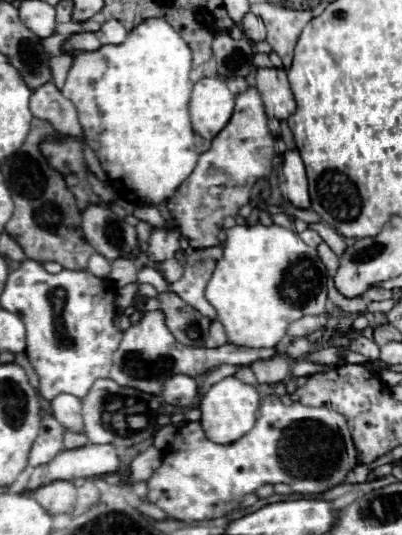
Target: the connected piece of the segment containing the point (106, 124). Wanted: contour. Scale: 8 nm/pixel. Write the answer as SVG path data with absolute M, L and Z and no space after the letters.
M147 18L129 32L123 44L101 46L95 52L79 52L73 58L61 92L75 104L85 140L95 150L111 186L119 198L131 204L163 204L193 172L195 164L199 164L199 154L195 152L195 134L189 120L189 96L193 90L189 72L191 50L173 30L173 26L165 22L165 18Z

